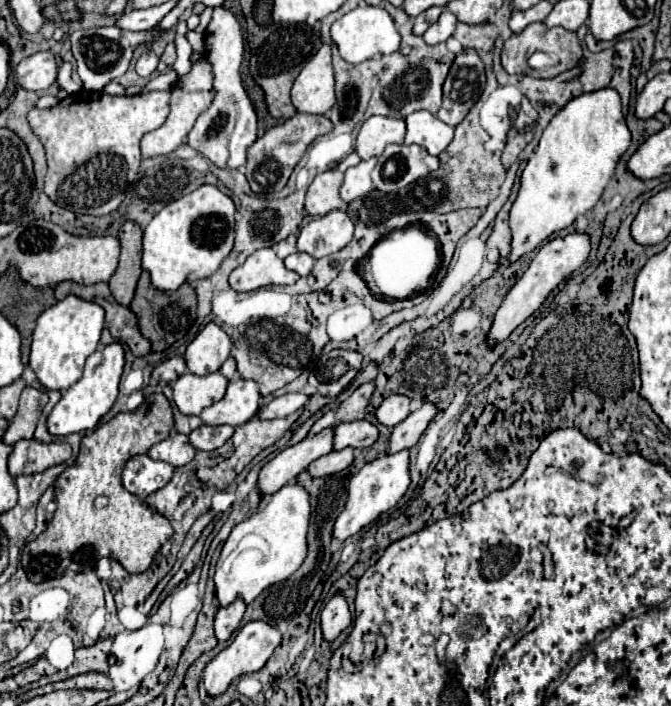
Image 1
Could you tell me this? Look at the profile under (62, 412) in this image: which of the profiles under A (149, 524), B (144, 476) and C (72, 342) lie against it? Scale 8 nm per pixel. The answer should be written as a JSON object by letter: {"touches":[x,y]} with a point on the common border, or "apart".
{"A":{"touches":[93,430]},"B":"apart","C":{"touches":[82,371]}}

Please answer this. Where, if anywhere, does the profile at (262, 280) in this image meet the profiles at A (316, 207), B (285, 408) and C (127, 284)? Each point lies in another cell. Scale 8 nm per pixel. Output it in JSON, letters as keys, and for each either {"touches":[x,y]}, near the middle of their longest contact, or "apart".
{"A":"apart","B":"apart","C":"apart"}

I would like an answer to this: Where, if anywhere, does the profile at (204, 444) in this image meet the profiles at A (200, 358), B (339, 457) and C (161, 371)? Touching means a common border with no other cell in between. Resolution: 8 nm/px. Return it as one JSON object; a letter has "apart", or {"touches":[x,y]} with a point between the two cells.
{"A":"apart","B":"apart","C":"apart"}

